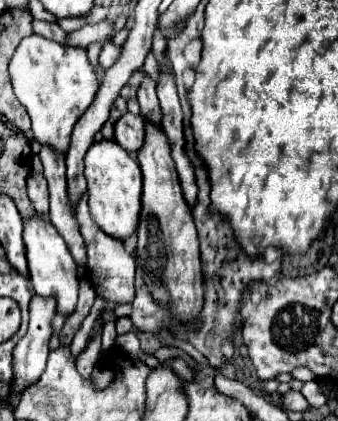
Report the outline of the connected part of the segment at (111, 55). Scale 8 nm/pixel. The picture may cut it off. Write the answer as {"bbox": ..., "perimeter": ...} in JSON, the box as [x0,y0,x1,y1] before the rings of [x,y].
{"bbox":[100,42,122,68],"perimeter":[[[106,42],[104,48],[102,48],[102,54],[100,54],[100,66],[102,68],[110,68],[116,62],[120,52],[122,52],[120,46],[116,46],[114,42]]]}

